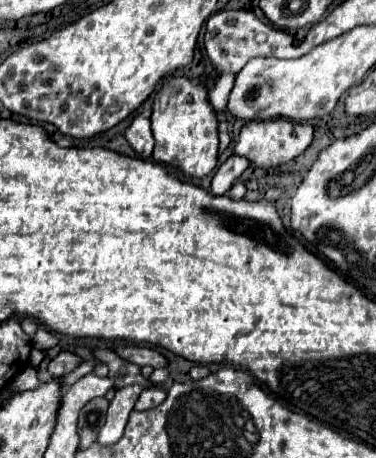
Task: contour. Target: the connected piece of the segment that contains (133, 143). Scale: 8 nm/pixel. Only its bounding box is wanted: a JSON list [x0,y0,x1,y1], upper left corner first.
[125,116,153,160]

